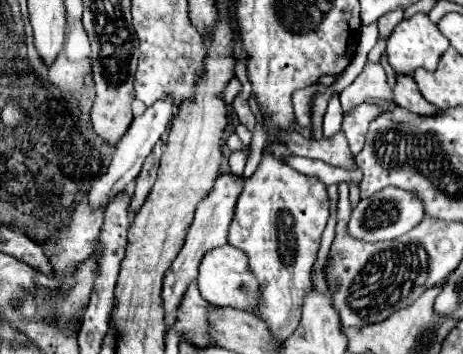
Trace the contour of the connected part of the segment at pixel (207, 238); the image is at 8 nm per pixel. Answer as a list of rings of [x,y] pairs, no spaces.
[[[225,172],[225,174],[217,176],[211,192],[205,196],[205,200],[199,202],[197,212],[195,212],[195,220],[193,220],[189,234],[187,234],[187,240],[185,240],[185,246],[181,248],[179,256],[171,264],[169,272],[163,276],[161,300],[163,300],[165,314],[171,314],[171,312],[175,312],[175,308],[179,308],[179,300],[183,298],[189,282],[193,278],[197,278],[199,264],[201,264],[203,256],[207,254],[207,250],[227,244],[227,232],[229,232],[229,224],[233,220],[233,212],[235,212],[235,204],[237,204],[237,196],[241,194],[241,188],[243,188],[243,176],[235,176],[231,172]]]

